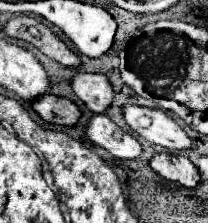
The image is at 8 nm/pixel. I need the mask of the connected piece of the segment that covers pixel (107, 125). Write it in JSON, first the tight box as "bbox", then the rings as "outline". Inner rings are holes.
{"bbox":[85,115,141,159],"outline":[[[93,115],[85,127],[85,137],[109,151],[115,159],[139,159],[141,155],[139,141],[119,129],[107,115]]]}

